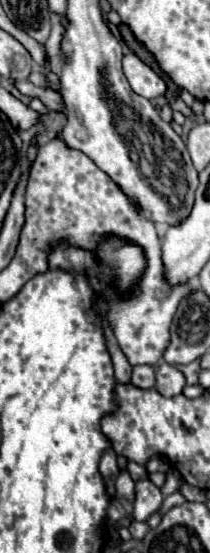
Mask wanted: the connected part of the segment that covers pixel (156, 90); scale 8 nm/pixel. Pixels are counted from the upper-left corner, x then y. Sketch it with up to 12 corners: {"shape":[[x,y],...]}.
{"shape":[[133,52],[123,74],[143,98],[165,96],[167,84]]}

